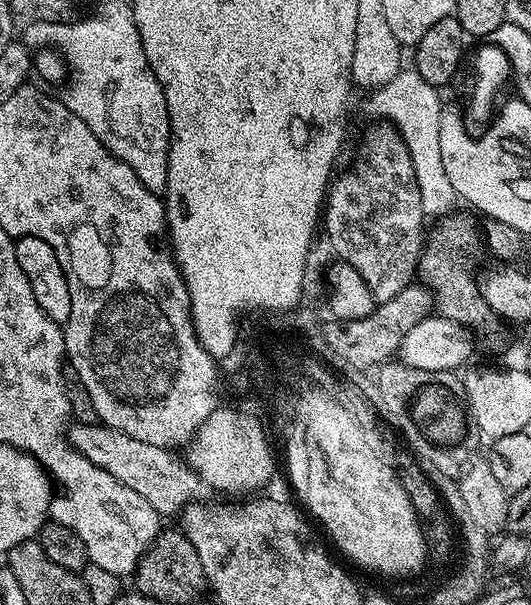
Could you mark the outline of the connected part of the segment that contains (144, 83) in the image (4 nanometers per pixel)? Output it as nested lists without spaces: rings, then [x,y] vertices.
[[[26,26],[22,39],[29,48],[53,48],[63,56],[70,74],[66,79],[62,102],[90,125],[90,133],[101,145],[118,157],[146,185],[146,189],[162,193],[166,189],[166,173],[170,157],[170,117],[166,97],[158,77],[146,61],[138,29],[135,31],[48,31],[48,27]]]

